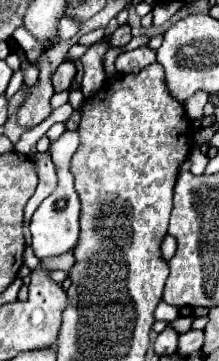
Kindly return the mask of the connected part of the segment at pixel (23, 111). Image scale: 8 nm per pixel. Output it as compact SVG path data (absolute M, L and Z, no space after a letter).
M44 50L38 58L38 68L40 68L40 76L36 80L34 86L28 88L24 102L20 104L16 116L18 116L18 124L24 128L34 128L40 122L44 122L50 114L52 114L52 106L50 106L50 98L54 96L54 88L52 88L52 72L50 72L50 62L46 60L48 50Z

